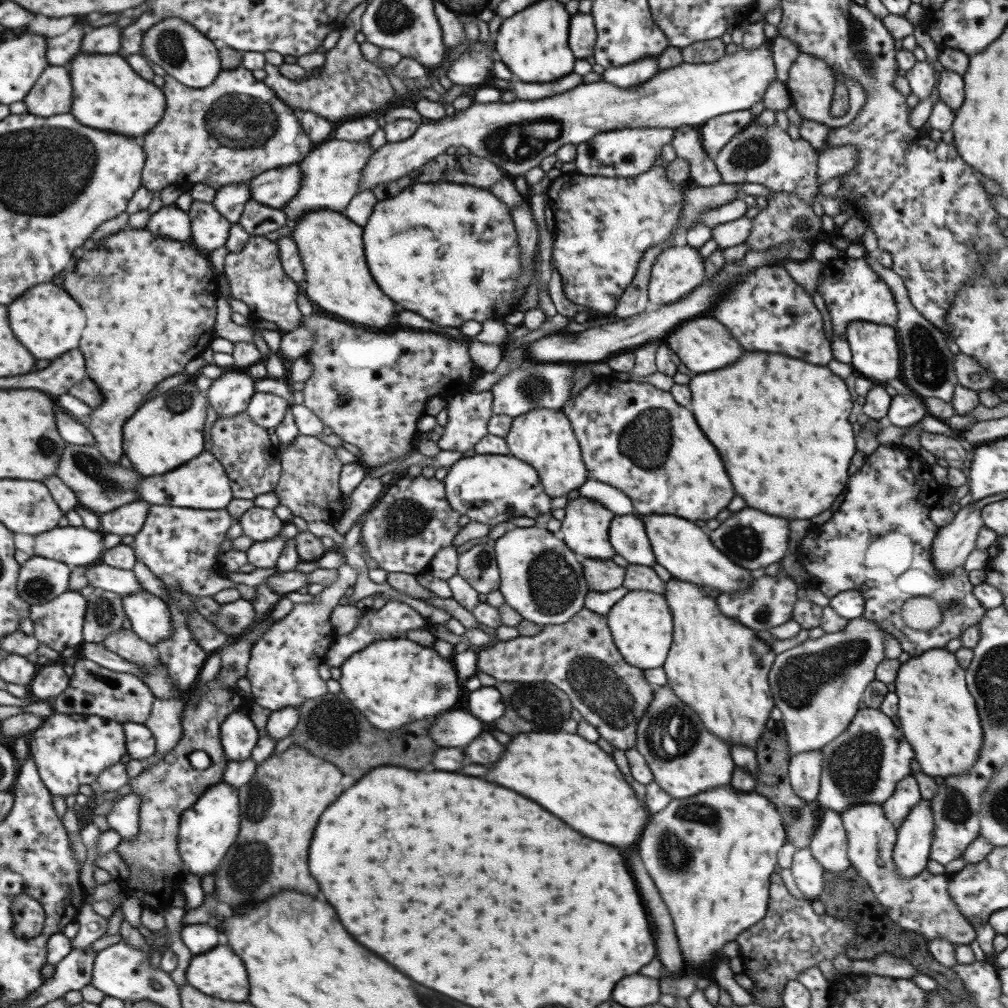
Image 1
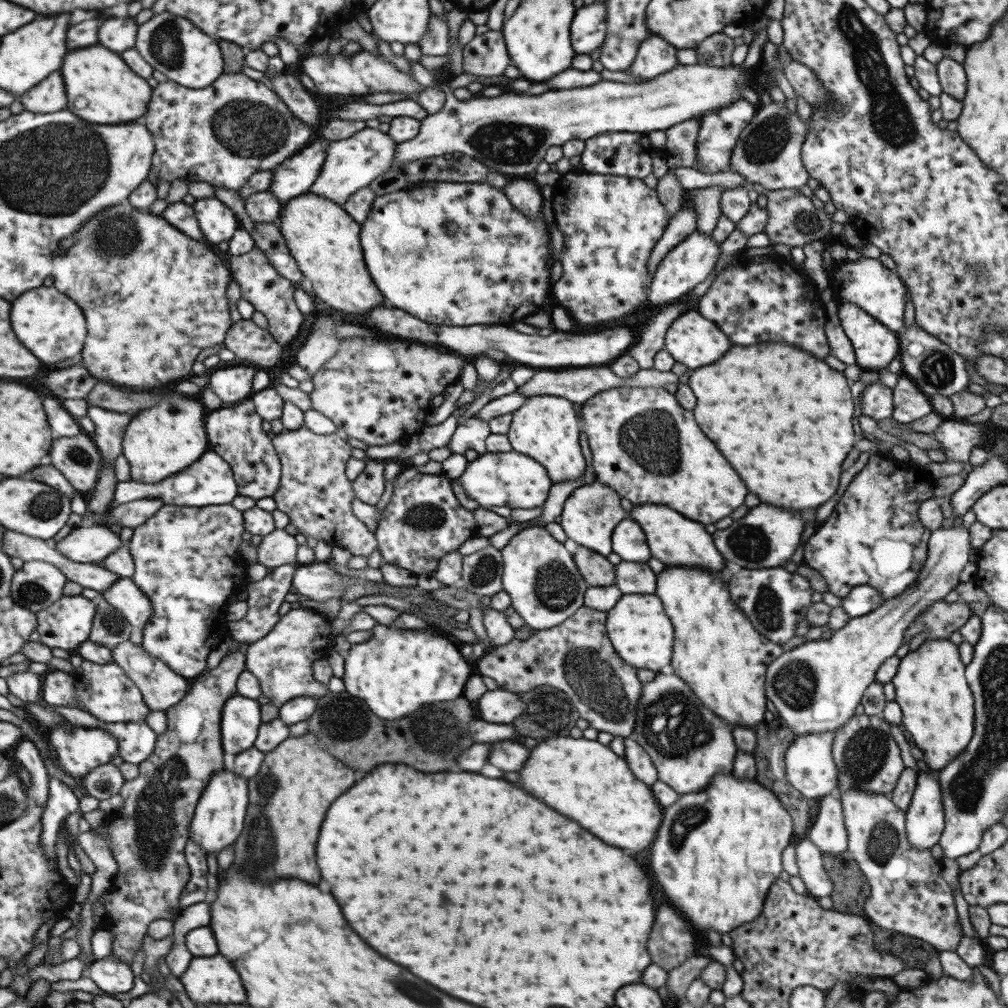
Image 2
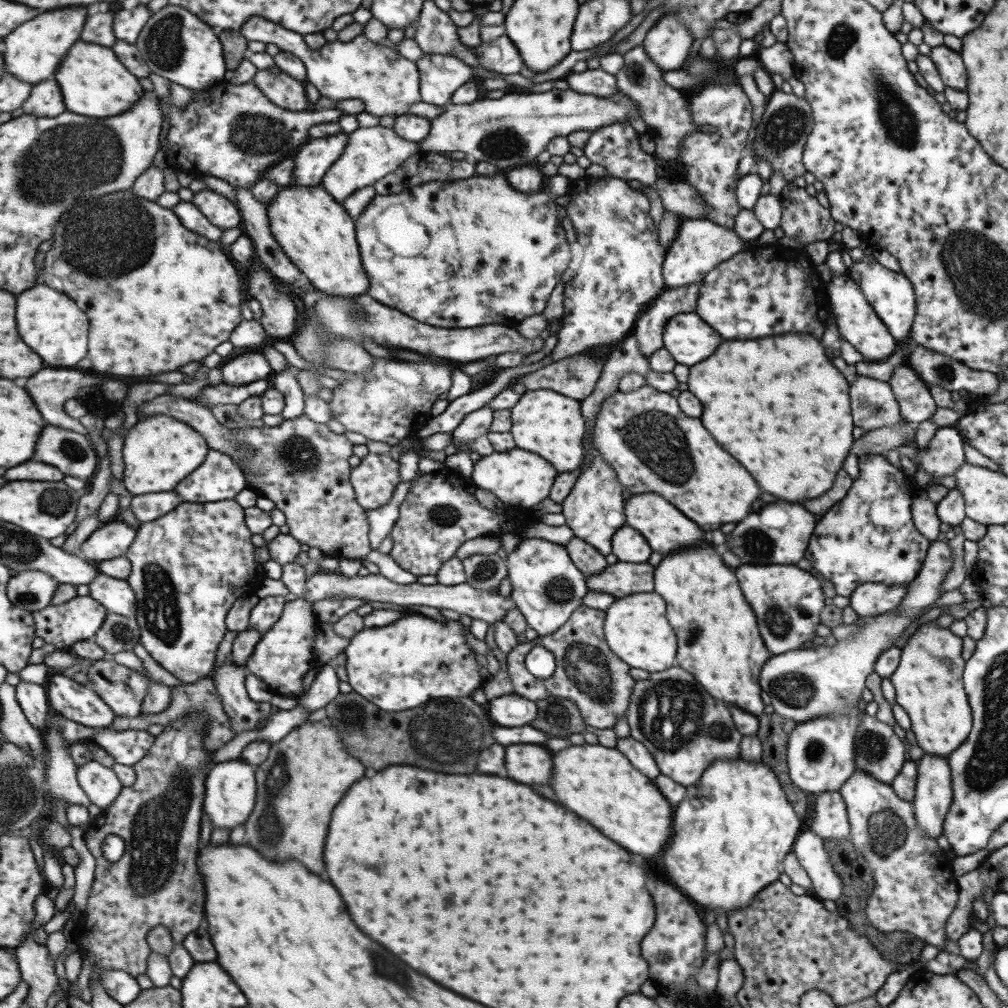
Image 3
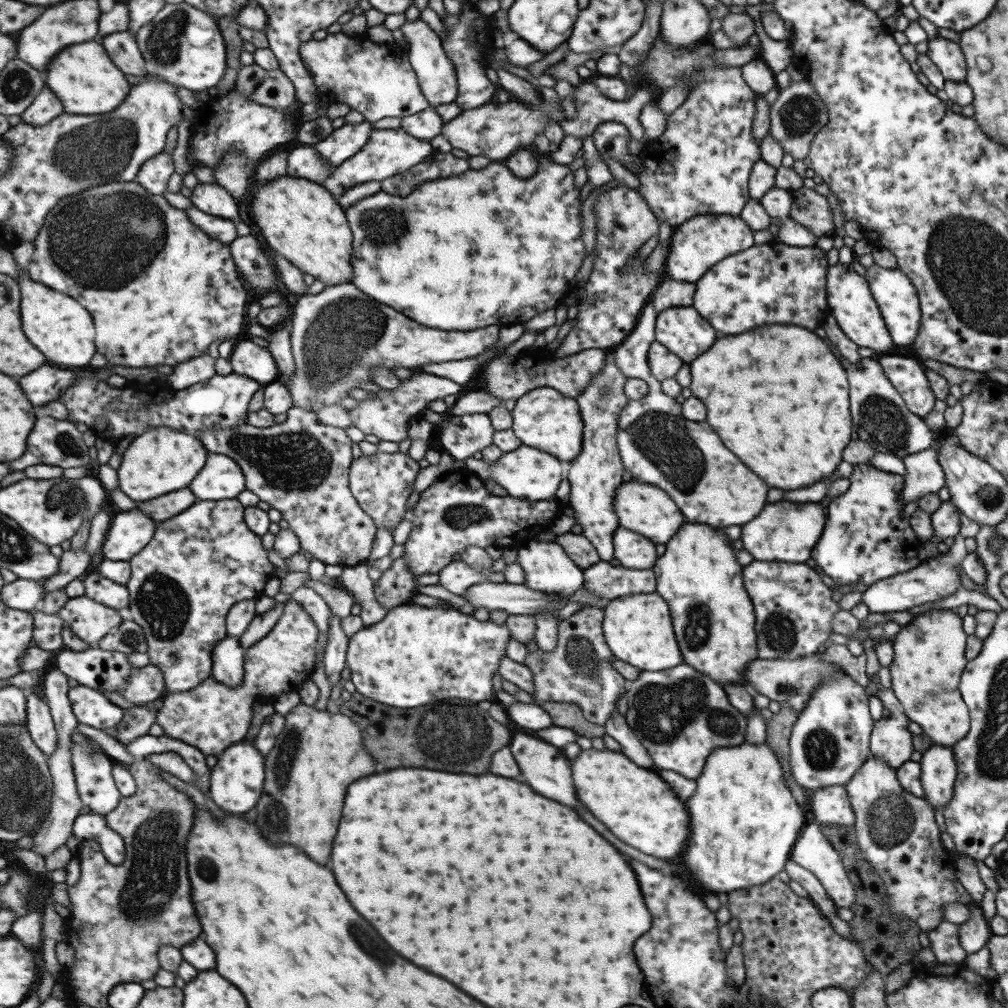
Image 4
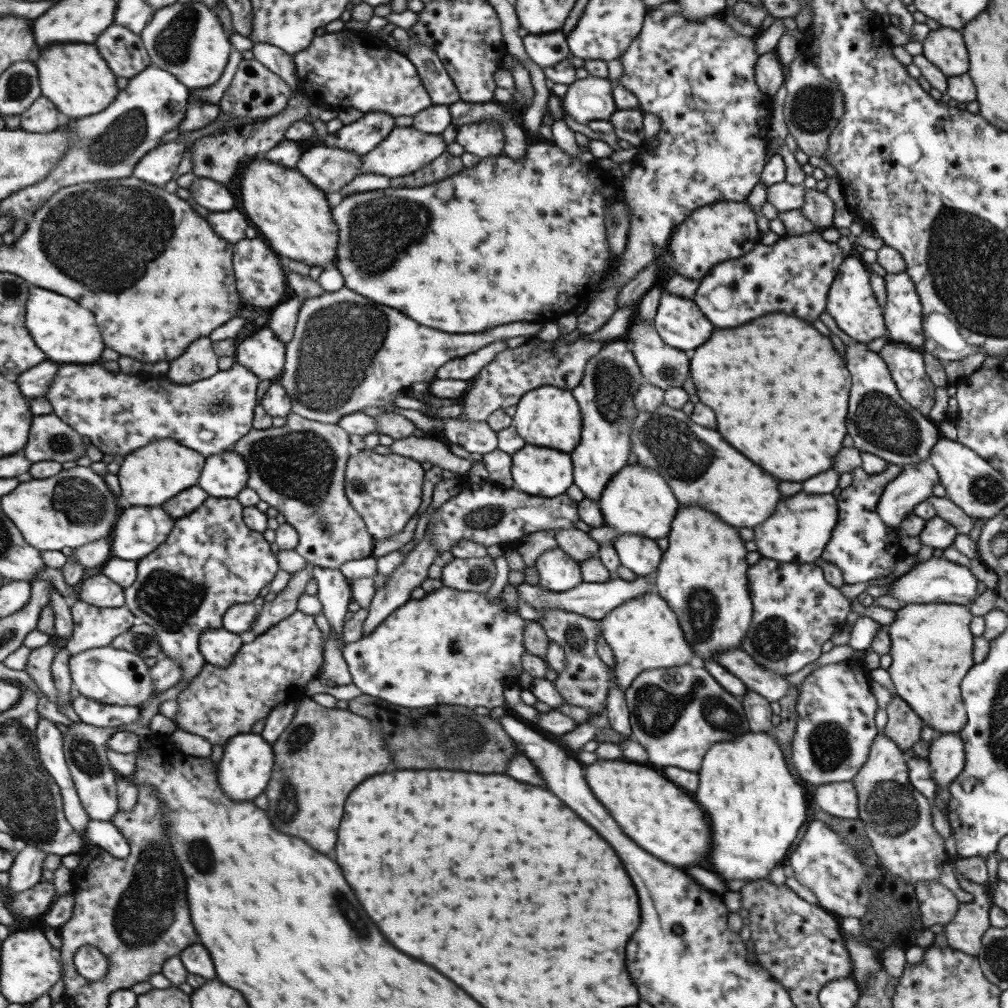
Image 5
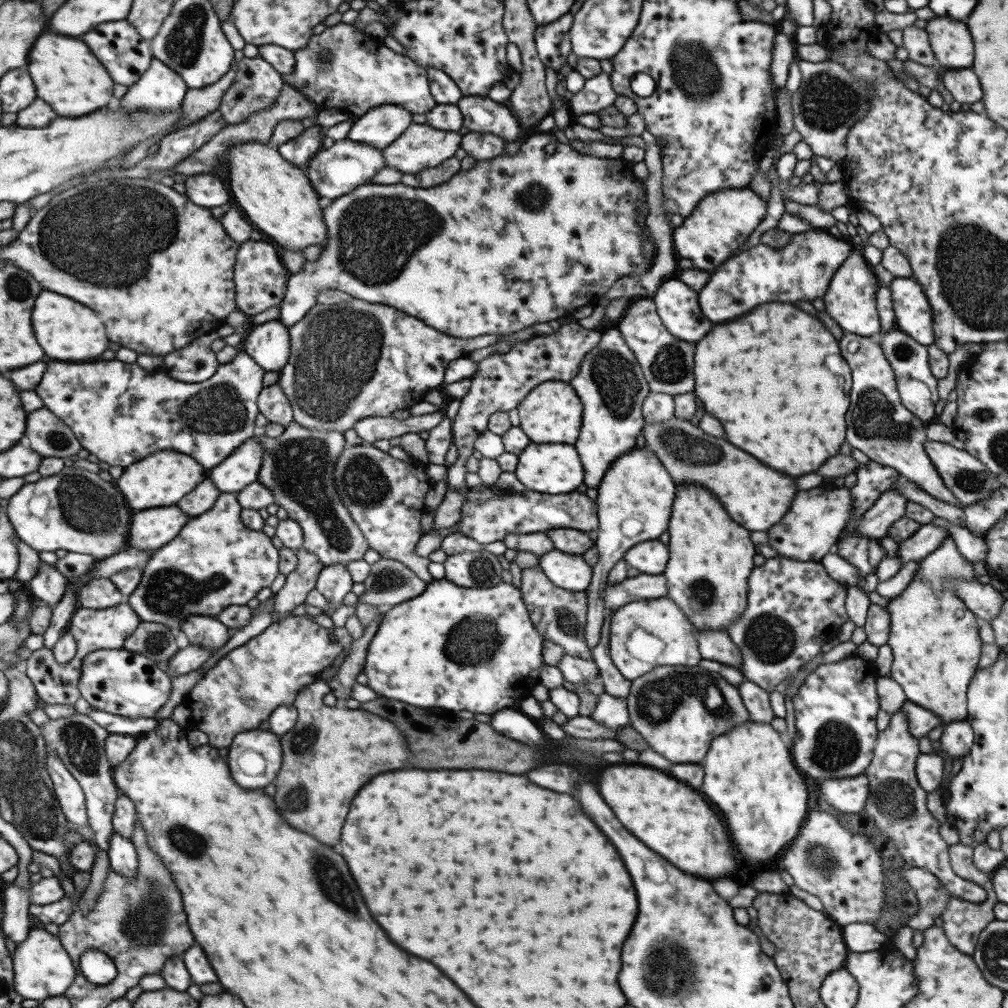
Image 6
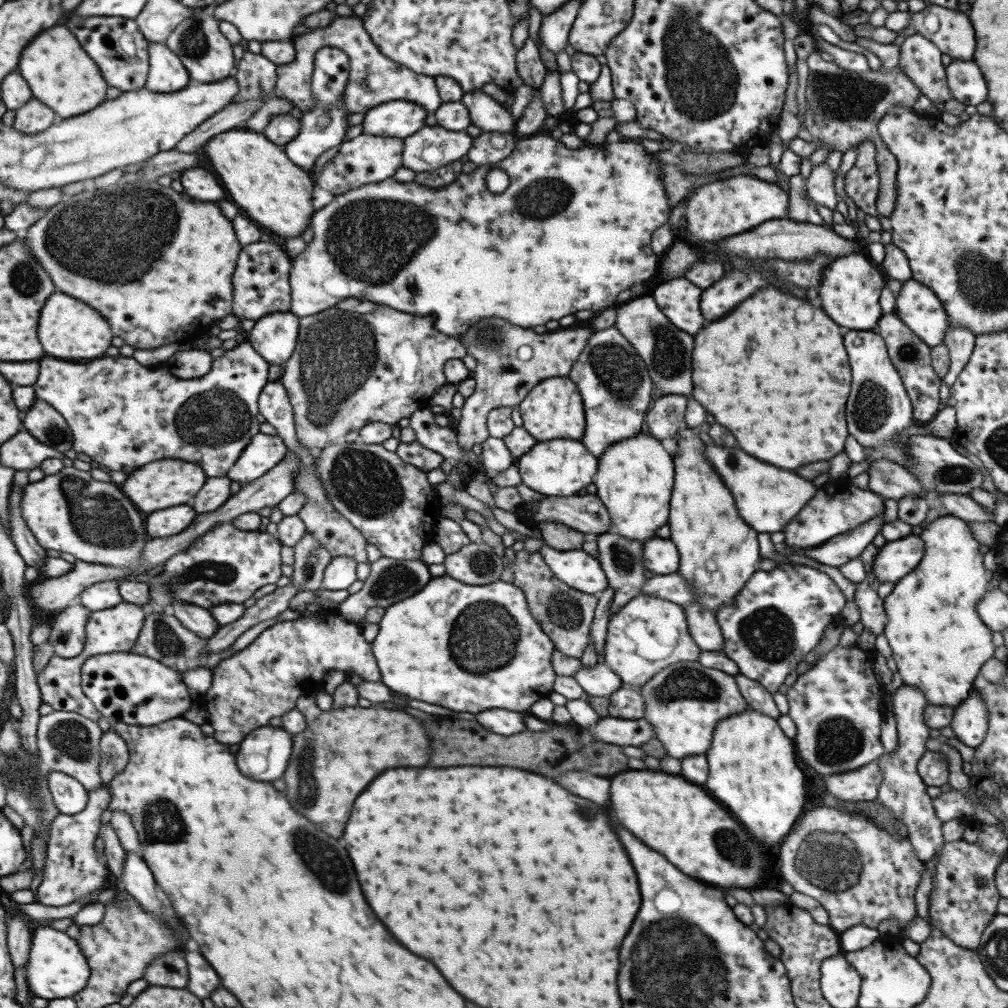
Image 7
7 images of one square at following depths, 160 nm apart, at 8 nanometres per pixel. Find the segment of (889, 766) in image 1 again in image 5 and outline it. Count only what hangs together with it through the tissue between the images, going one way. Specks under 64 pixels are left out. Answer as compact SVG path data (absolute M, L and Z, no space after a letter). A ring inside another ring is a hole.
M892 695L892 700L887 703L885 710L887 720L878 733L887 736L905 752L920 739L919 733L924 724L919 715L916 715L897 695Z

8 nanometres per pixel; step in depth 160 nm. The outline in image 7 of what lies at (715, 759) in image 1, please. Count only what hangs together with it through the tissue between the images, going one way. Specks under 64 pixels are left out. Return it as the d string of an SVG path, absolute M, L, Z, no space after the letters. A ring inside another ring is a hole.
M696 660L667 665L637 691L644 702L643 720L653 727L657 734L655 738L673 758L703 754L711 744L717 720L748 708L734 676L715 668L705 668Z

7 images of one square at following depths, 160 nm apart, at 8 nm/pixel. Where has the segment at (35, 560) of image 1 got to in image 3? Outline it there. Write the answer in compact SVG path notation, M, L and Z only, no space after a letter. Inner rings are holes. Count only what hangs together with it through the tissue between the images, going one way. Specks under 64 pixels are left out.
M18 572L6 582L6 596L11 605L31 613L50 605L58 582L44 572Z

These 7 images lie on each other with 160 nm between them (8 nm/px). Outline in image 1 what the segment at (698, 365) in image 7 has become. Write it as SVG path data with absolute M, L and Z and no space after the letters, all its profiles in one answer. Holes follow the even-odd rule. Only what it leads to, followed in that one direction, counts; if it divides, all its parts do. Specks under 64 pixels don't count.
M747 352L747 354L741 354L739 360L735 364L729 364L727 368L719 368L715 372L705 372L705 374L693 376L687 382L687 387L688 390L691 390L691 412L701 428L701 432L717 448L719 458L723 460L723 466L727 470L727 476L729 476L735 492L745 500L747 506L759 508L761 512L767 512L773 516L805 520L805 518L813 518L813 516L821 514L823 510L827 510L833 504L835 496L841 492L841 488L847 482L847 466L849 466L851 456L855 452L855 438L851 432L851 424L847 422L847 418L851 414L851 396L847 392L845 382L839 376L829 372L825 366L813 366L813 364L807 364L807 362L801 362L795 358L787 358L781 354Z

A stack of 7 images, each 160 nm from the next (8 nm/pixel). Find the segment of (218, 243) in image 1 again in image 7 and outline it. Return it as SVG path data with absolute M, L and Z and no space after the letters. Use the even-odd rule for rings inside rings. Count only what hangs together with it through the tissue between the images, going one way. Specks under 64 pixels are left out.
M187 168L180 172L179 181L185 194L189 194L191 198L197 198L201 202L207 200L219 200L223 196L223 188L219 186L219 182L215 178L211 178L209 172L201 170L201 168Z

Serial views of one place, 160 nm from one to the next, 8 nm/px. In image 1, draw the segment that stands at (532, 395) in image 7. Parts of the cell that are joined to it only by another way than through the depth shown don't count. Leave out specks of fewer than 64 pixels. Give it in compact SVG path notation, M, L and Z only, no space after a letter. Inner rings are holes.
M534 408L511 419L504 441L509 455L530 464L537 472L543 490L550 498L573 495L588 478L581 458L580 448L573 434L571 423L560 409Z

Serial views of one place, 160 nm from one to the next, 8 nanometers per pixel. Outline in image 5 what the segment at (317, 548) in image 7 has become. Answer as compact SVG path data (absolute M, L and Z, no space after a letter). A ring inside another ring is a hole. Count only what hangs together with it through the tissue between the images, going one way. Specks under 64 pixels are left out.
M308 565L292 573L285 588L277 593L268 604L263 604L263 608L259 610L251 626L254 637L261 636L271 626L278 624L296 611L297 599L305 591L305 584L312 578L312 567Z

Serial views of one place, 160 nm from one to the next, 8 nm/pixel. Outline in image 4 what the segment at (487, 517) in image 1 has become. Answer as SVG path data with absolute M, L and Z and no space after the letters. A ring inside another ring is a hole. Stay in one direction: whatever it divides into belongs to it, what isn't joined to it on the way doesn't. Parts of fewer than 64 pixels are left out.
M520 444L511 452L504 452L496 462L483 462L473 457L464 460L464 471L475 474L479 479L494 480L509 496L527 500L547 500L553 498L561 480L561 461L539 449Z

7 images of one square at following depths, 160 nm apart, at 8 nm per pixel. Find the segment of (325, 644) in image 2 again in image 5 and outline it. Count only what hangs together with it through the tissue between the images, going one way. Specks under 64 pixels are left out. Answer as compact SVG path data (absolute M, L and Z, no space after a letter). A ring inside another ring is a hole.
M295 611L289 617L271 626L261 636L255 637L247 644L239 647L239 652L231 660L227 668L217 668L211 664L205 664L178 695L178 709L171 722L175 728L197 735L207 740L209 744L223 746L227 739L239 734L250 733L250 729L258 720L264 720L268 712L281 702L298 697L305 684L313 678L317 678L322 665L322 641L321 632L315 626L314 616Z

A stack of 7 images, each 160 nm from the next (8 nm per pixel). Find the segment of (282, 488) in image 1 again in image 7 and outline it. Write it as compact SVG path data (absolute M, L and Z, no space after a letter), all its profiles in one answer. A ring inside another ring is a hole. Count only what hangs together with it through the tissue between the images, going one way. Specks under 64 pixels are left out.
M300 466L294 476L294 490L292 493L301 493L306 496L306 501L298 511L298 516L303 521L306 532L310 532L323 545L323 548L330 552L332 558L338 556L348 556L355 559L355 562L366 560L365 545L366 540L362 534L345 518L343 518L326 499L325 491L322 489L321 481L315 478L314 469L305 469Z

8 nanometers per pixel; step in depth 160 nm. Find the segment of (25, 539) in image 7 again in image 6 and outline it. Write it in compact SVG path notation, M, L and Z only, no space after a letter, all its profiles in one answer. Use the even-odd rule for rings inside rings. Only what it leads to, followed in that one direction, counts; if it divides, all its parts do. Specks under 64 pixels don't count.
M39 560L35 576L29 583L29 594L37 603L55 606L65 593L66 578L52 566Z

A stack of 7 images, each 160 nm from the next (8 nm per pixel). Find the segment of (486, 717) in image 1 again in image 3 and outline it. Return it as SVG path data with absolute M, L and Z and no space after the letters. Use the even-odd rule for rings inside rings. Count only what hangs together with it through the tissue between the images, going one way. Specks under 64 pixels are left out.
M515 693L492 698L485 705L490 722L497 726L525 726L535 718L537 707L534 701L527 700Z

